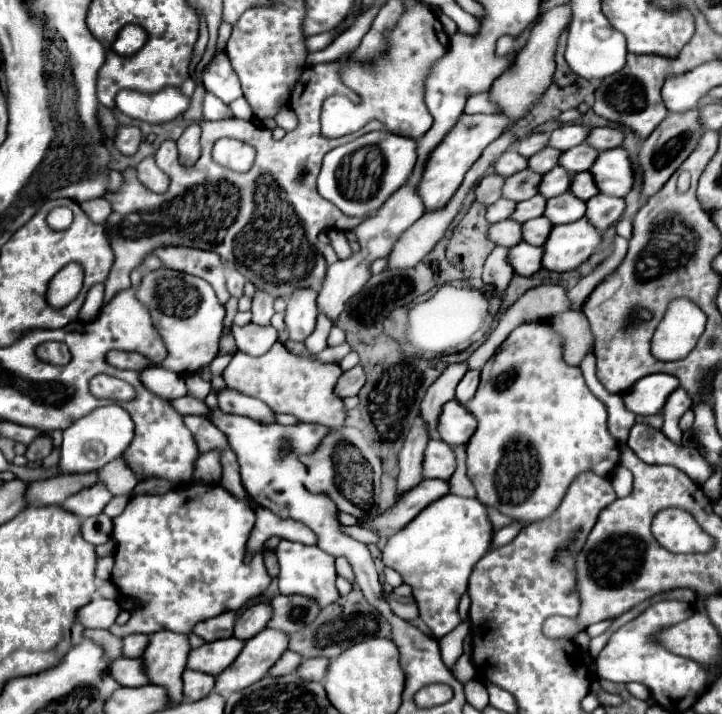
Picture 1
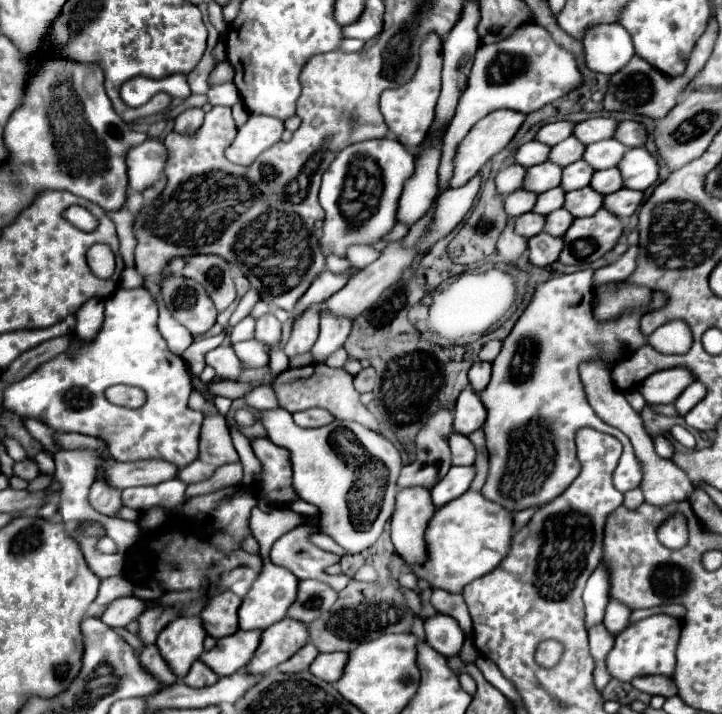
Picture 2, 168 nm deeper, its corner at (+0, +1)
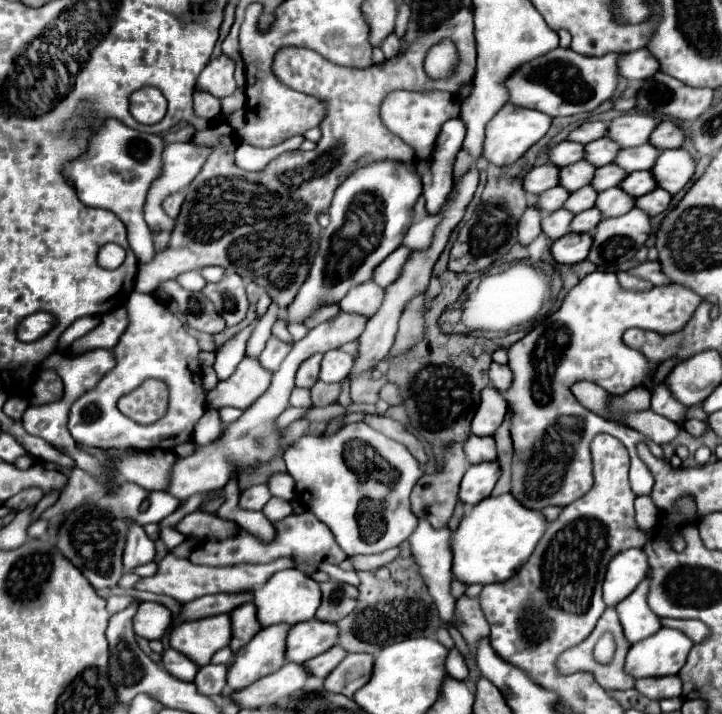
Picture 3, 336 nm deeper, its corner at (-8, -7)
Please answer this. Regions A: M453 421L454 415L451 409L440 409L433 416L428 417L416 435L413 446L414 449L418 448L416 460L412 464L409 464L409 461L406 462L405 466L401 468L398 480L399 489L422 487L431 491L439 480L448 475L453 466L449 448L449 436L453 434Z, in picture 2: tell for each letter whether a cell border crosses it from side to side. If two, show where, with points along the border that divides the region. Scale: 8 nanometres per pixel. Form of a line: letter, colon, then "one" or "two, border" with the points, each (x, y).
A: one

